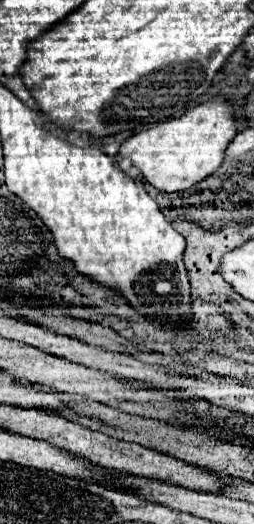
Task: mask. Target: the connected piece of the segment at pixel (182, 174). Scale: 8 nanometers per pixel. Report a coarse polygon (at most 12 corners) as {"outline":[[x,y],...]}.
{"outline":[[210,100],[122,142],[142,178],[180,192],[214,174],[238,132]]}

